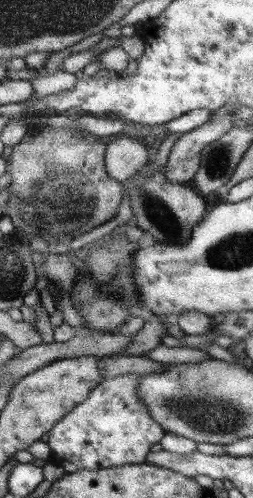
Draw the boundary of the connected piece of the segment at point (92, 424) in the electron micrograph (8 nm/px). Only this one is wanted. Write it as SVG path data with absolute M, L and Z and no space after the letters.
M132 372L103 379L86 401L54 424L49 431L48 445L52 455L62 460L60 466L65 473L147 462L150 447L159 442L166 431L154 421L148 406L138 396L138 379L140 376Z

